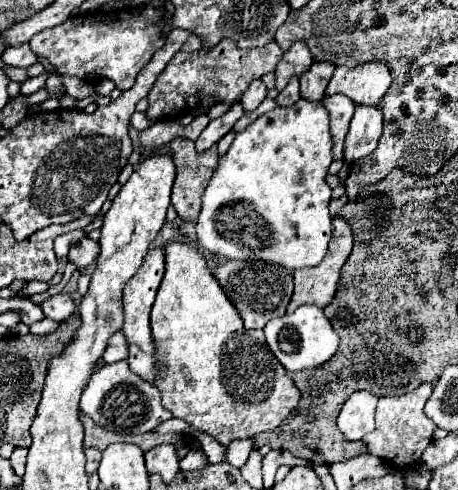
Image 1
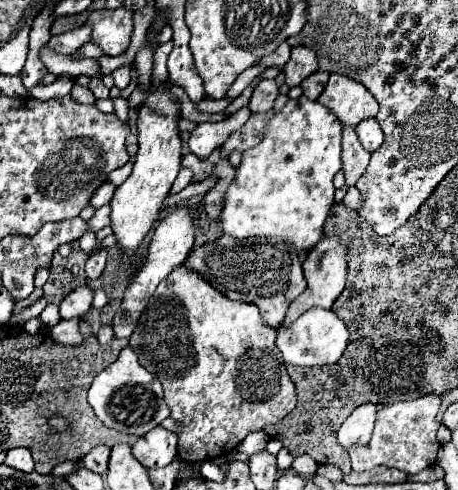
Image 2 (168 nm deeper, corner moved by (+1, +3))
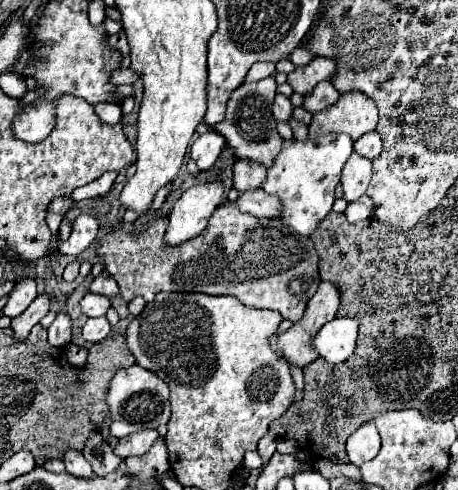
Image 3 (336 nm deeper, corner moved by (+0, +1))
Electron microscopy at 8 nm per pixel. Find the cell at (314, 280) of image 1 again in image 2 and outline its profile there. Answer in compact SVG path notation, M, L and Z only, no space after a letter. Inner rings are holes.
M339 237L321 239L319 245L303 261L303 273L307 279L307 289L289 305L287 315L285 315L285 323L295 321L303 311L307 311L315 305L319 305L323 309L331 309L333 301L341 295L341 291L345 287L345 279L347 279L347 249L341 245Z

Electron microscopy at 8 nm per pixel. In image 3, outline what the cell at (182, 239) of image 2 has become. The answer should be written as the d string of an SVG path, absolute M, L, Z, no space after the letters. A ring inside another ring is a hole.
M222 181L198 183L186 189L172 207L170 225L166 229L166 243L180 245L202 233L214 209L222 203L222 197L224 197Z

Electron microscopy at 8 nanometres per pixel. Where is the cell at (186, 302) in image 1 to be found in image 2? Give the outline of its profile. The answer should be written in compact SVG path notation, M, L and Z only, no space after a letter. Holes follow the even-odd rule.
M185 263L173 269L173 273L159 283L131 335L129 345L141 365L161 381L171 417L183 425L177 451L183 461L203 463L227 455L249 431L259 431L265 425L279 423L295 409L295 387L287 375L285 363L281 361L281 353L275 349L275 329L261 319L257 305L231 301L197 275L197 271L193 273Z

